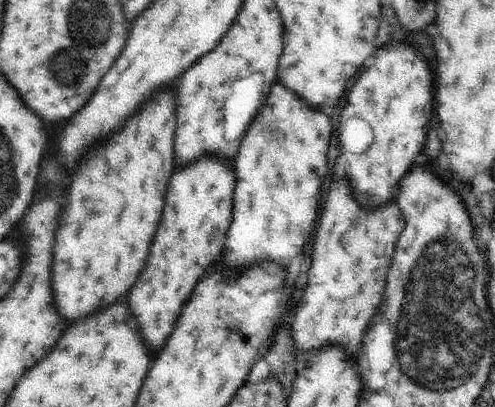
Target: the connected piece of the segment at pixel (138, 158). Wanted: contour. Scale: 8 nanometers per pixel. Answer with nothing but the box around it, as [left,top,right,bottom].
[53,91,175,321]

